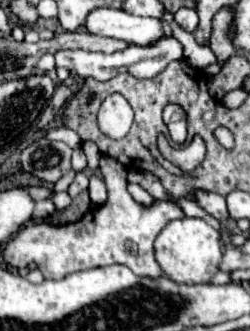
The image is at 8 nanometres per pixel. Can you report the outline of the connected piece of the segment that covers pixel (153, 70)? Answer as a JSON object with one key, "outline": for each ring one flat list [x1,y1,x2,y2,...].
{"outline":[[168,36,168,38,158,40,154,46,146,46,146,48,126,46,124,50,112,52,112,54,86,52,86,50,64,50,64,52,56,54,56,66,64,66,72,76,78,76,78,78,84,78,84,80,94,78,94,80,106,82,106,80,122,74,122,72,128,72,128,74,132,74,136,78,152,78,158,72,162,72,170,62,182,60,182,58,184,58,182,44,176,38]]}

